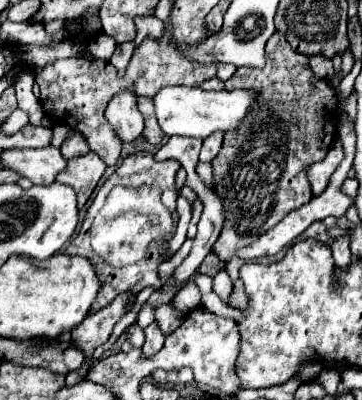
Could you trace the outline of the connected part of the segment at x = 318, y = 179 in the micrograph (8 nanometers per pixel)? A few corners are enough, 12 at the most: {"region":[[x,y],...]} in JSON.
{"region":[[341,141],[327,157],[307,169],[313,195],[327,187],[331,173],[343,161]]}

